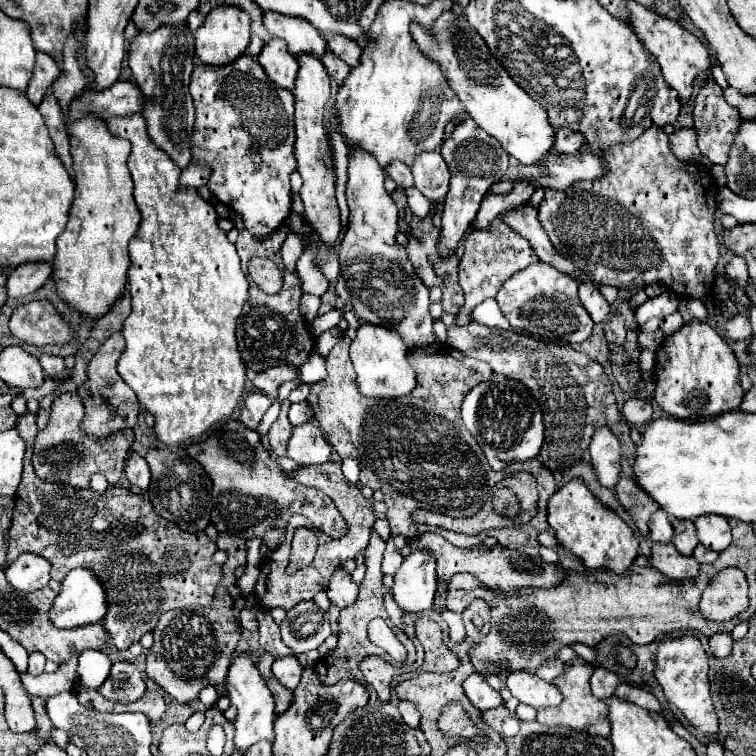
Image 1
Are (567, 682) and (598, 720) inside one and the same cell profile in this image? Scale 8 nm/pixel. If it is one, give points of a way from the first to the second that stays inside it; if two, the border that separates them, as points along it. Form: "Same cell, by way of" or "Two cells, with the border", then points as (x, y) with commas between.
Same cell, by way of (576, 706)

